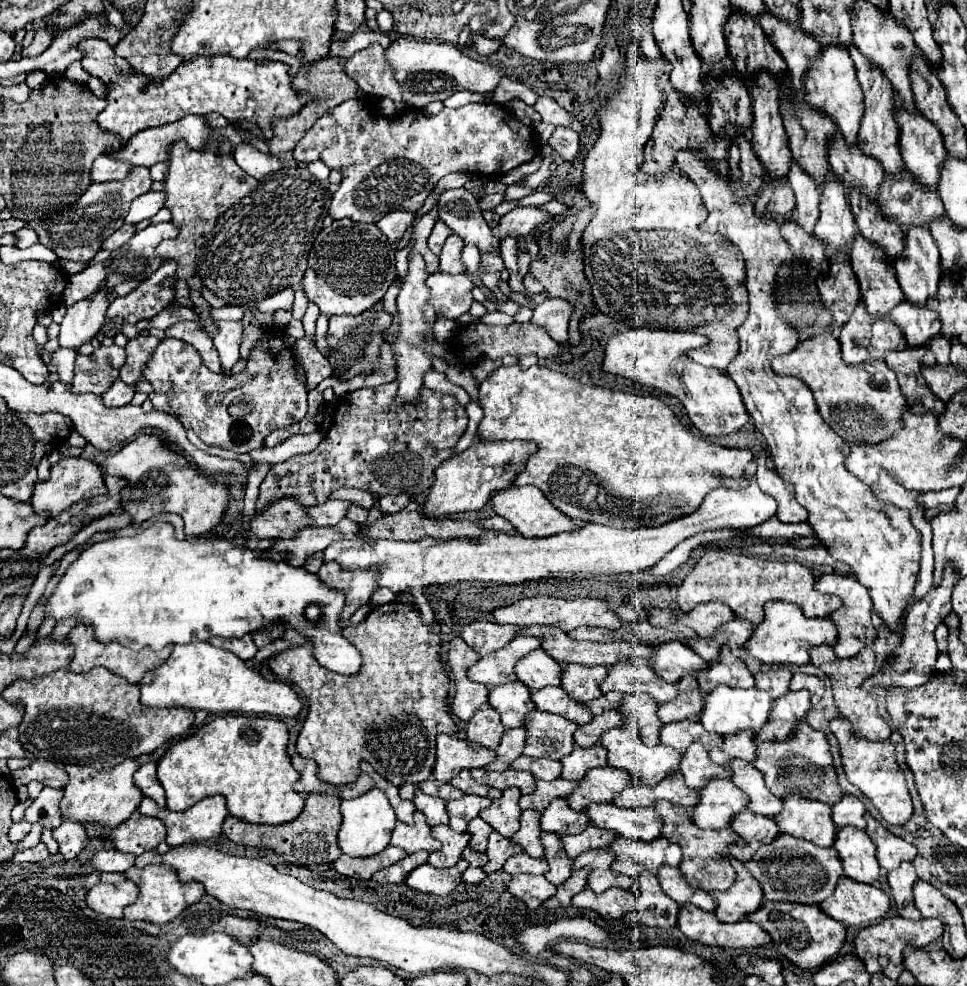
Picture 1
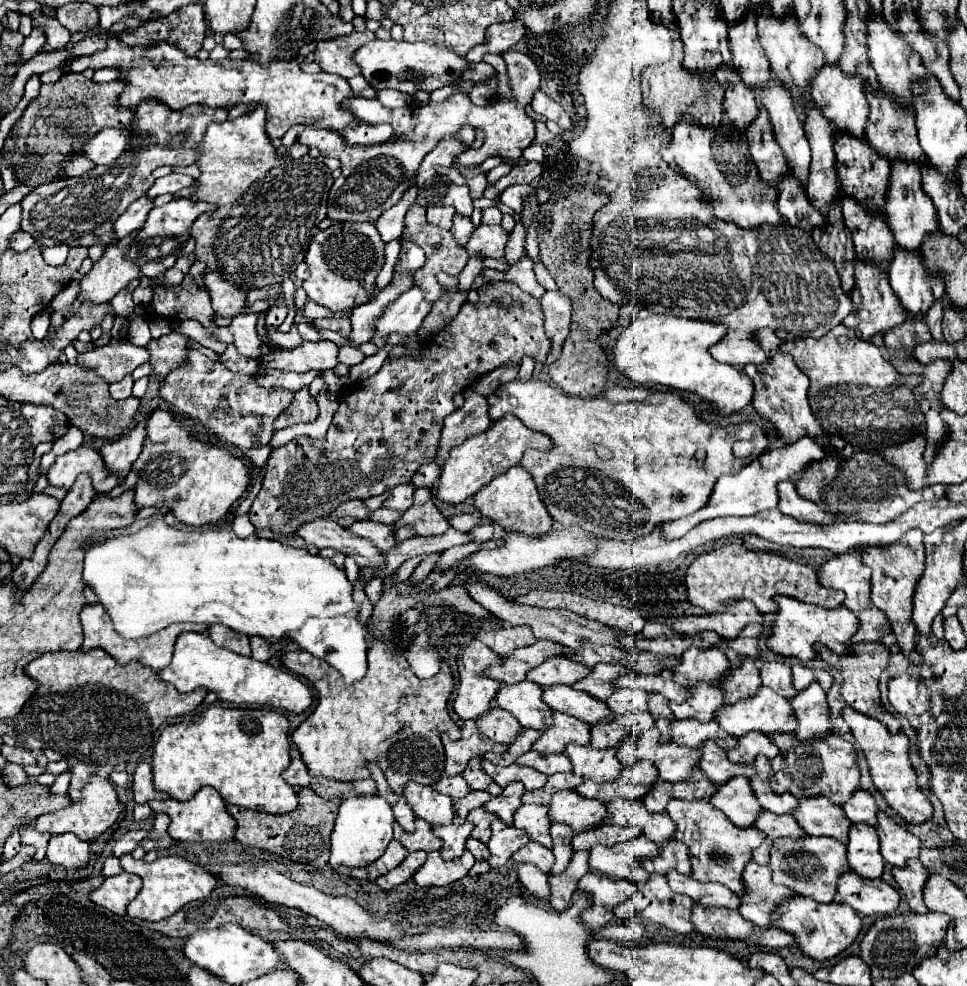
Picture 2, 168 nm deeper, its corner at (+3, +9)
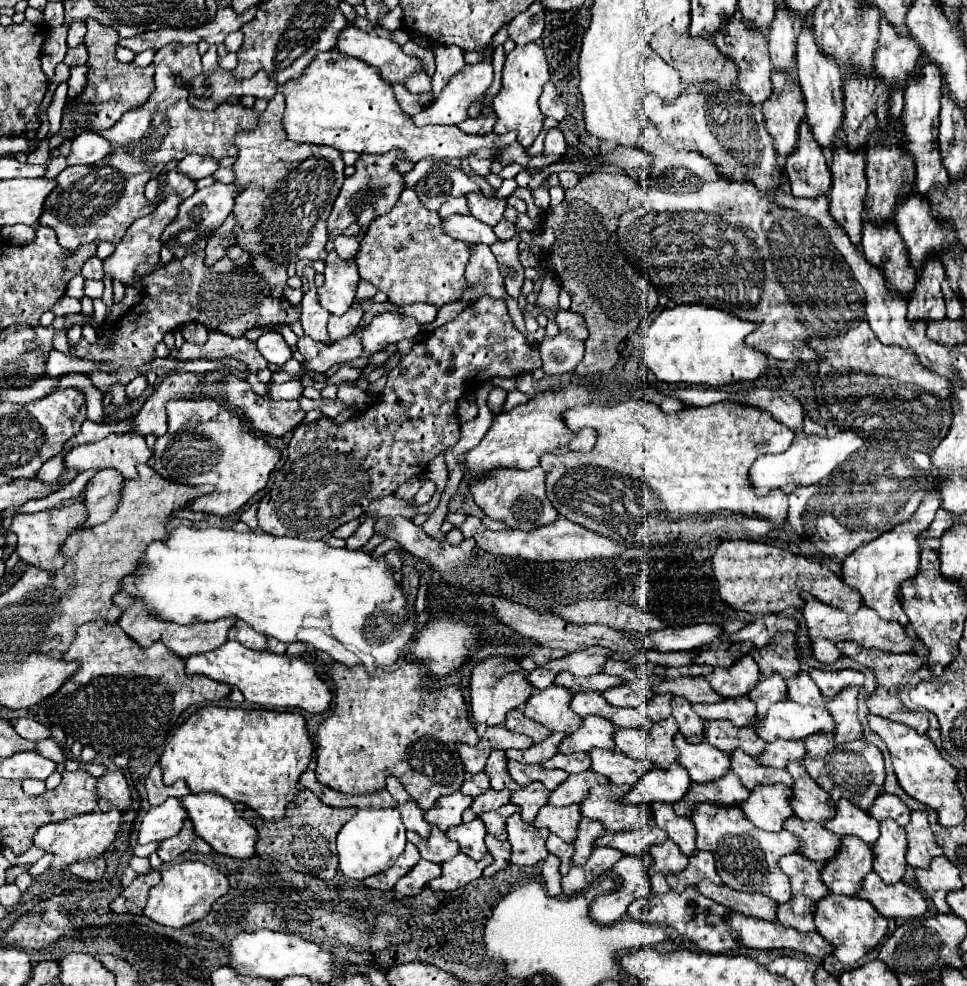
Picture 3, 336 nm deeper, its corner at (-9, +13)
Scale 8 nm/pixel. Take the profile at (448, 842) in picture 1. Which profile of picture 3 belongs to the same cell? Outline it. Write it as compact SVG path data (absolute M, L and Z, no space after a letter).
M474 819L470 823L462 823L462 825L454 827L454 829L448 829L446 835L448 835L450 841L460 843L462 853L468 855L474 861L482 859L488 853L486 845L484 845L486 829L484 829L484 823L480 819Z

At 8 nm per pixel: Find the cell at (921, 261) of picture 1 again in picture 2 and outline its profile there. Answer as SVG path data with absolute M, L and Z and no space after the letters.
M892 165L892 177L894 185L890 187L890 205L886 205L886 223L894 235L896 247L906 251L920 251L922 243L928 241L934 233L938 233L938 217L936 209L922 193L922 177L914 165Z

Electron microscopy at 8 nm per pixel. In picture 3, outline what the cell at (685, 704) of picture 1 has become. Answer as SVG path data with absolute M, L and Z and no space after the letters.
M738 697L738 701L720 703L696 703L692 708L702 719L734 721L738 727L746 727L756 717L756 705L748 697Z

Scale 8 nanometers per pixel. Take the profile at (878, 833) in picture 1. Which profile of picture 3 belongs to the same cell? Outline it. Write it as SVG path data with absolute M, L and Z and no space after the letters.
M912 811L912 821L906 827L906 833L908 833L908 853L906 853L908 865L928 869L930 861L942 855L942 847L934 841L928 823L928 811Z

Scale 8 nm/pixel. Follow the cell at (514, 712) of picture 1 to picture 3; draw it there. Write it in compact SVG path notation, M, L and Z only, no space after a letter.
M552 685L530 697L524 705L524 715L542 723L550 731L564 731L570 735L582 725L582 717L570 709L570 701L572 693L568 689Z

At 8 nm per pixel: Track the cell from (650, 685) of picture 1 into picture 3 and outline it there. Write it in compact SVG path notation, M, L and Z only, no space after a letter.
M682 677L678 679L665 680L654 687L656 694L671 694L672 696L682 696L690 703L715 703L722 699L706 681L706 679L692 679L692 677Z

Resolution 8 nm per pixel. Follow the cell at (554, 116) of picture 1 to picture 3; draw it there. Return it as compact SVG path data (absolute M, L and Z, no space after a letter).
M548 81L544 85L538 105L540 105L540 111L542 111L544 117L552 117L552 119L558 119L558 121L566 117L566 109L564 109L564 105L562 105L562 101L560 101L554 85L552 85L552 81Z

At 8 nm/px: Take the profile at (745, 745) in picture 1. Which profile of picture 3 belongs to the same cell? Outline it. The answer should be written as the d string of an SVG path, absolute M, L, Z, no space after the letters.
M778 739L776 745L772 743L764 757L758 757L758 761L762 761L762 765L766 767L778 767L778 769L784 769L790 761L802 761L806 755L806 747L802 741L782 741Z

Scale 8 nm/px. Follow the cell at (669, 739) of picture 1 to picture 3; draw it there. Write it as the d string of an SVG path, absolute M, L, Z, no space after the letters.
M706 721L704 739L722 749L732 753L734 749L742 749L752 757L760 757L766 749L766 743L754 733L754 727L736 727L730 721Z

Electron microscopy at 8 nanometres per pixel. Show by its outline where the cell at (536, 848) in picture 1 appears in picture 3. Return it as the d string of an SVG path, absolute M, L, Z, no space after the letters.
M544 805L534 821L536 827L546 827L564 841L574 841L578 823L580 823L580 805L570 805L570 807L552 807Z

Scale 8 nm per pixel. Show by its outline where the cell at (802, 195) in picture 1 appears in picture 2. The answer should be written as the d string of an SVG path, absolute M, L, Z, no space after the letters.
M774 79L768 81L758 99L762 99L762 105L768 109L776 141L782 147L790 167L790 175L798 179L802 187L806 187L810 175L810 147L800 113L794 109L794 105L790 105L790 97L782 93L782 85L778 85Z

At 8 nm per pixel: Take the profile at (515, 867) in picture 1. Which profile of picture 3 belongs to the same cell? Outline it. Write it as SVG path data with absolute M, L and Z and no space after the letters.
M550 833L548 841L546 841L546 847L548 847L548 851L550 851L552 855L560 857L560 861L562 861L562 865L560 865L560 873L566 875L566 873L570 871L570 867L572 867L574 845L572 845L572 843L566 843L566 841L562 841L558 835Z

